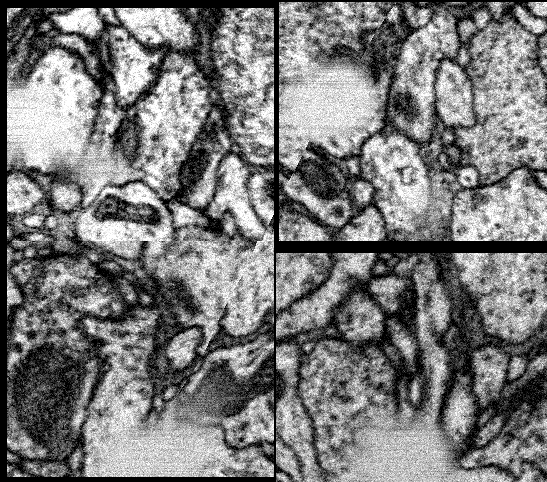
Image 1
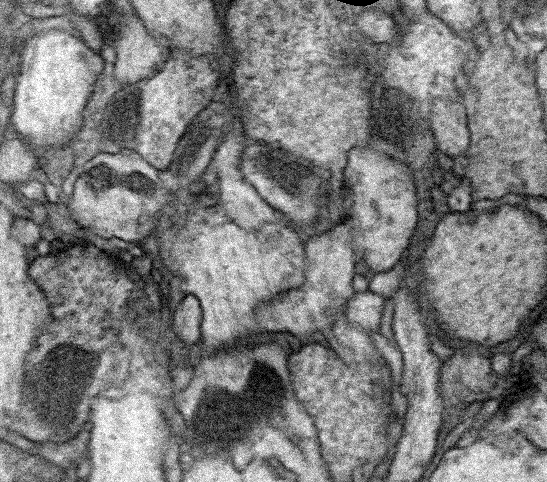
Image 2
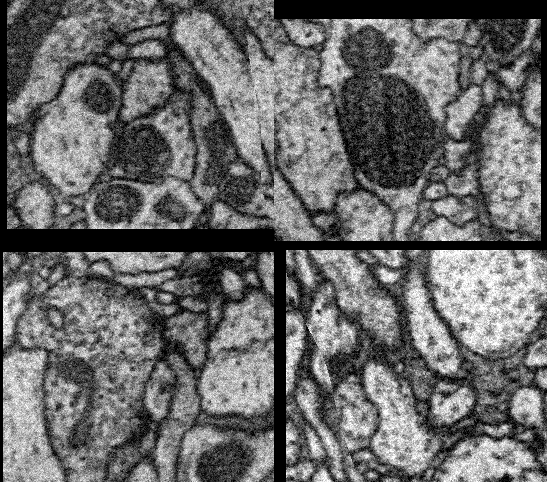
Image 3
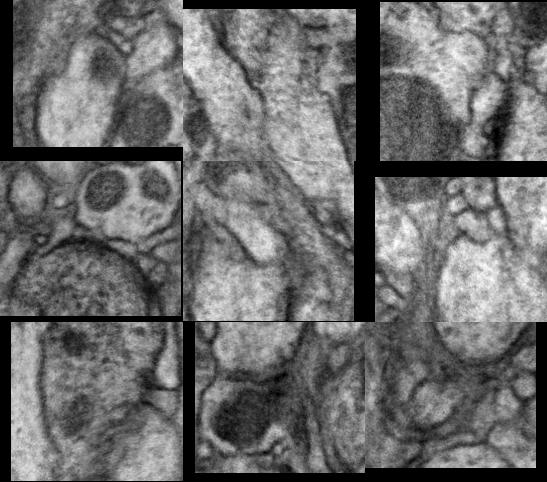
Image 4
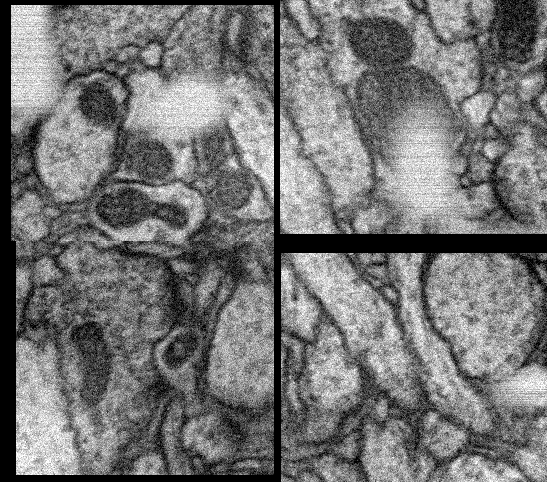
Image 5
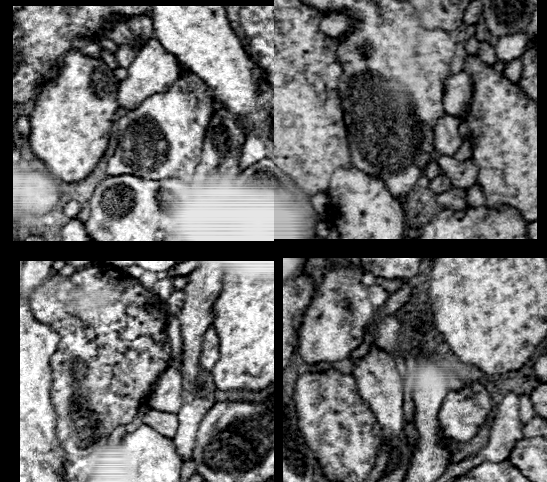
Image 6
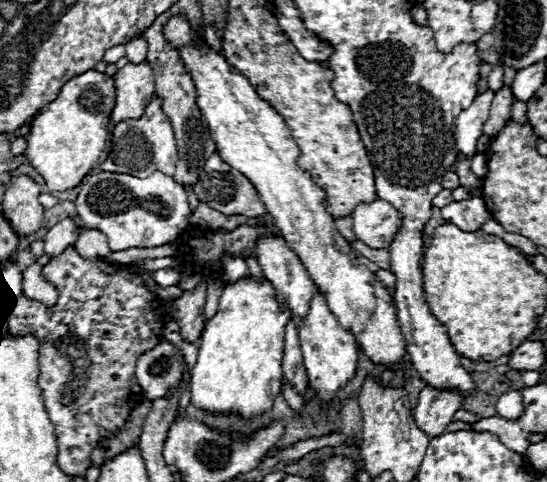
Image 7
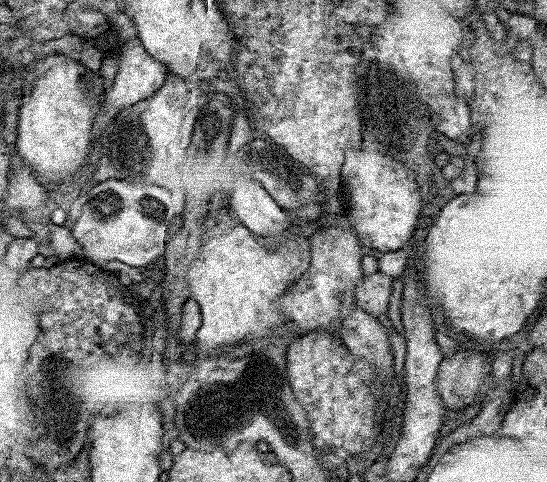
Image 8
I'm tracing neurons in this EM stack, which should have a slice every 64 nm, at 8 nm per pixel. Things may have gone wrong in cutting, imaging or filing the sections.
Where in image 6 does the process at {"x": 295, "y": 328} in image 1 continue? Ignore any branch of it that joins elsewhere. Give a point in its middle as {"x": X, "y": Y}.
{"x": 333, "y": 327}

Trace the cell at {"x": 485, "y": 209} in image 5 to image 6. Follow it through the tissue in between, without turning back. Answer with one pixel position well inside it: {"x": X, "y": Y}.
{"x": 455, "y": 199}

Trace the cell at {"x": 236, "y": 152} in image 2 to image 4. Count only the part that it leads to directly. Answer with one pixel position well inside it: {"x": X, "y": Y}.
{"x": 255, "y": 235}

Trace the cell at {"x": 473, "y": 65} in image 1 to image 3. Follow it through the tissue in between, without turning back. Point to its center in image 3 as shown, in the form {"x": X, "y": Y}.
{"x": 509, "y": 151}

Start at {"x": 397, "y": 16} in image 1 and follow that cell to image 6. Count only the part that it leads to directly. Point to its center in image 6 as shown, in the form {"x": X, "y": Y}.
{"x": 336, "y": 25}

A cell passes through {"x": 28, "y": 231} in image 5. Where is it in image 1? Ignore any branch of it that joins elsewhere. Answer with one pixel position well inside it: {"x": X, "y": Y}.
{"x": 19, "y": 195}

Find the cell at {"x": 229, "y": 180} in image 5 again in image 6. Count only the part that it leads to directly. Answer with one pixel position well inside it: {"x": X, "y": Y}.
{"x": 265, "y": 182}

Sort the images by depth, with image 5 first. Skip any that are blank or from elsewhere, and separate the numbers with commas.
5, 7, 3, 4, 6, 8, 2, 1

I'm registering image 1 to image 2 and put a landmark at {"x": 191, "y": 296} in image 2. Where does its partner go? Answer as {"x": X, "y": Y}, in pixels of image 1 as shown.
{"x": 195, "y": 328}

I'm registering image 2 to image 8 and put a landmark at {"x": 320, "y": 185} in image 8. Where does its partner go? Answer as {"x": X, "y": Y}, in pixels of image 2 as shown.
{"x": 320, "y": 187}

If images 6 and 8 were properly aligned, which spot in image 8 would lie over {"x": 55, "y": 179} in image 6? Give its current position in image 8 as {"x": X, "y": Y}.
{"x": 42, "y": 187}

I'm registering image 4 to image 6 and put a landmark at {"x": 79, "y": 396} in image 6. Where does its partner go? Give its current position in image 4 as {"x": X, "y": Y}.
{"x": 67, "y": 379}

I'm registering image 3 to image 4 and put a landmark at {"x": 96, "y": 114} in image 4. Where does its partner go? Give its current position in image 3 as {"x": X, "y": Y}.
{"x": 91, "y": 136}

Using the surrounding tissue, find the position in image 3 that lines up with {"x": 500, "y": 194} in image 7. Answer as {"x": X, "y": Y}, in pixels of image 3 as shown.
{"x": 495, "y": 187}

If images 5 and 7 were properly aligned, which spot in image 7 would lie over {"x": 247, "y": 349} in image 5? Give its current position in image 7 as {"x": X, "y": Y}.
{"x": 235, "y": 365}

